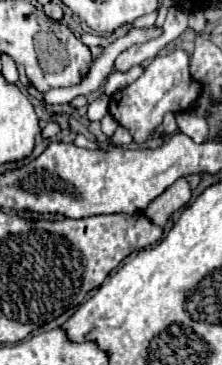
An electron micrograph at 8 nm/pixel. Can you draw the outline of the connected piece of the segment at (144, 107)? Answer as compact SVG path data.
M176 49L164 57L154 57L144 73L110 97L110 115L130 131L136 143L148 139L148 135L162 123L164 113L168 111L188 111L190 105L200 95L200 83L188 71L188 55L182 49Z

